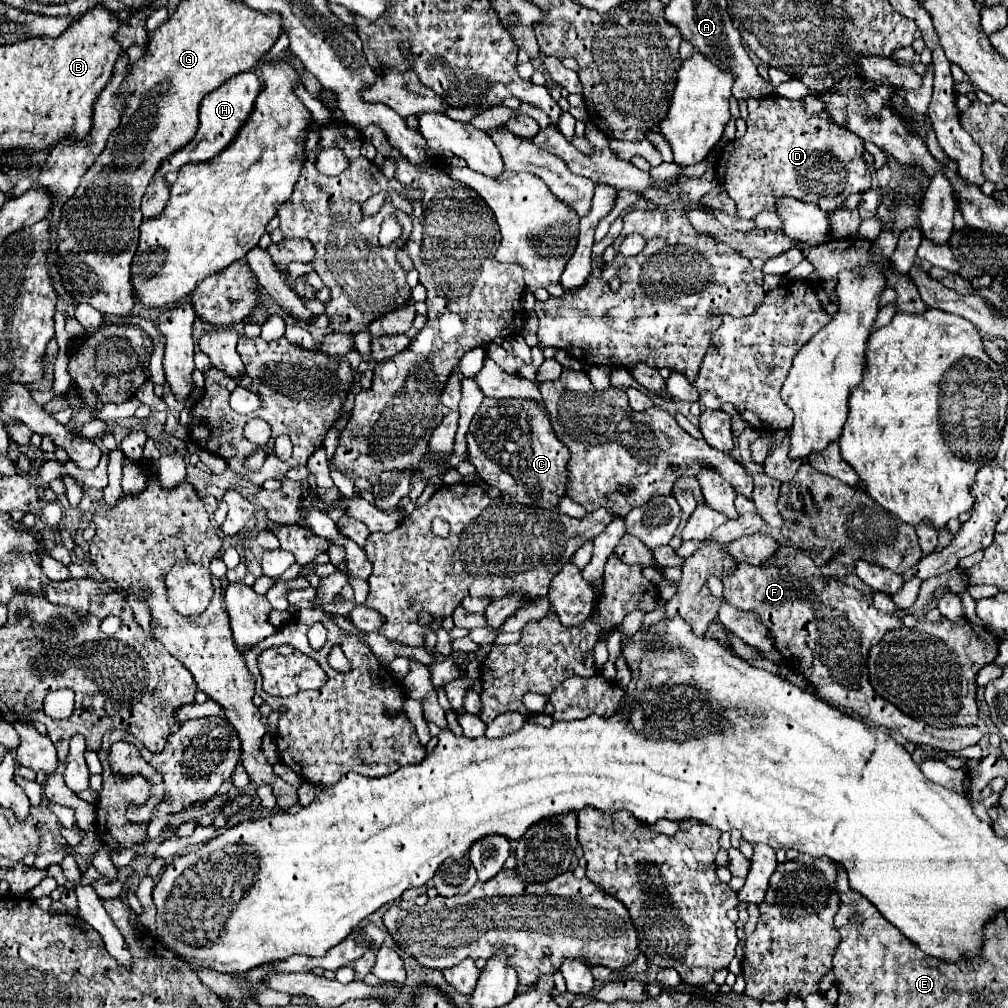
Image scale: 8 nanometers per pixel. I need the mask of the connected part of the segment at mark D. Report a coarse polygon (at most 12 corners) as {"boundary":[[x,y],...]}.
{"boundary":[[748,99],[716,173],[738,217],[870,187],[864,141],[802,101]]}

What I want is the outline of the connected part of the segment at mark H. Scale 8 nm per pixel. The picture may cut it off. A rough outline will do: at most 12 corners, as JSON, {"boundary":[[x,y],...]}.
{"boundary":[[234,75],[200,103],[200,127],[154,179],[216,157],[236,137],[262,85]]}

